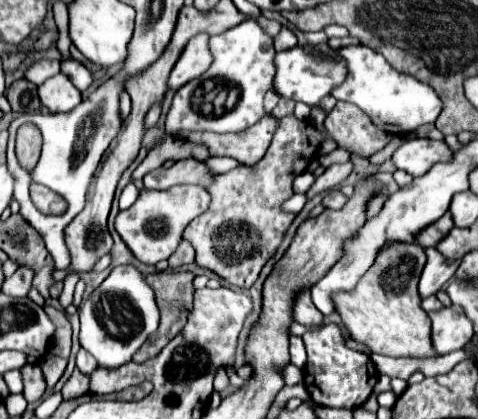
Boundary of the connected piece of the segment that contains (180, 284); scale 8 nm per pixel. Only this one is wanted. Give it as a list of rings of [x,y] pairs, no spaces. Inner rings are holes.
[[[164,270],[164,272],[154,272],[154,274],[146,276],[146,282],[152,286],[152,290],[156,294],[156,302],[160,306],[162,320],[160,320],[156,334],[152,334],[152,338],[148,338],[148,342],[144,342],[144,346],[134,354],[134,358],[132,358],[134,362],[144,362],[144,360],[156,356],[184,328],[184,322],[192,310],[192,296],[194,296],[192,280],[194,280],[194,274],[176,272],[176,270]]]

